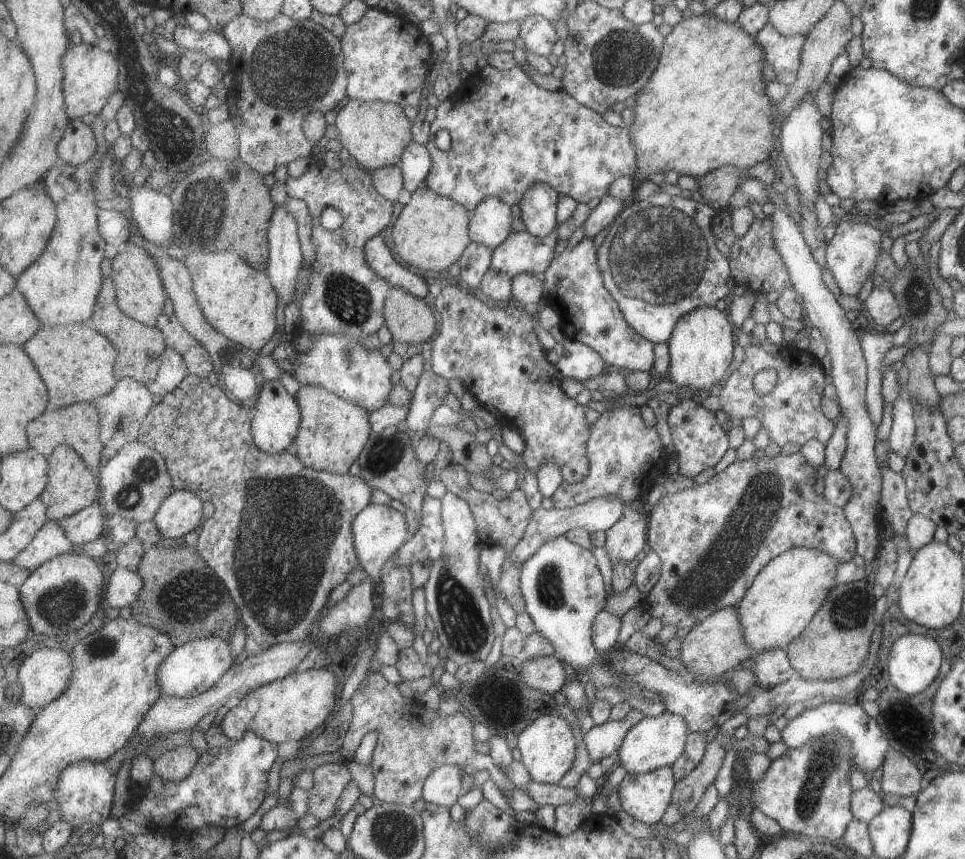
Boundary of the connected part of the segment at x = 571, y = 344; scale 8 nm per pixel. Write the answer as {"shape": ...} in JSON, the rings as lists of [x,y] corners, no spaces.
{"shape":[[[570,338],[565,343],[565,356],[557,364],[564,377],[588,380],[605,373],[605,362],[588,344]]]}

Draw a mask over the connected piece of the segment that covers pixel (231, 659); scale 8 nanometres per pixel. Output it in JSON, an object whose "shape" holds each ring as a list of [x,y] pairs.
{"shape":[[[220,636],[197,639],[176,648],[160,668],[159,678],[165,695],[178,698],[196,697],[211,691],[231,671],[236,662],[233,645]]]}

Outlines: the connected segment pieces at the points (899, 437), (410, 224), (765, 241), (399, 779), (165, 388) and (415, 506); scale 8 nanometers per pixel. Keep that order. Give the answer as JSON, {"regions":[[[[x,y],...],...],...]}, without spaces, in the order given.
{"regions":[[[[901,394],[896,398],[892,410],[892,431],[890,432],[890,448],[901,458],[908,458],[910,448],[916,438],[916,420],[914,419],[913,404],[907,395]]],[[[425,182],[413,194],[411,203],[405,206],[399,219],[396,221],[393,231],[396,251],[403,261],[416,268],[426,271],[447,272],[450,266],[454,266],[454,264],[463,260],[467,249],[471,247],[473,242],[471,238],[472,218],[472,214],[468,211],[468,208],[464,207],[464,204],[460,204],[459,201],[452,198],[441,196]]],[[[729,210],[718,211],[712,220],[712,231],[715,238],[720,238],[730,247],[729,266],[731,276],[737,285],[744,287],[745,290],[752,290],[763,295],[767,292],[776,291],[780,293],[776,304],[785,317],[792,320],[800,320],[804,317],[804,308],[798,303],[799,295],[796,293],[788,268],[774,248],[774,226],[770,222],[769,216],[763,220],[754,218],[750,230],[745,236],[738,238],[733,232],[733,220]]],[[[381,672],[367,676],[351,703],[355,716],[339,752],[345,760],[354,760],[366,734],[378,732],[379,742],[372,764],[377,778],[376,799],[379,802],[414,806],[418,800],[425,799],[425,787],[430,776],[441,766],[454,765],[464,766],[470,776],[478,774],[480,770],[488,770],[495,784],[506,792],[514,811],[536,814],[540,810],[538,802],[526,790],[516,786],[491,755],[480,754],[476,750],[475,724],[466,714],[458,711],[453,716],[442,716],[438,710],[432,710],[422,701],[405,698],[400,692],[400,683],[388,682]]],[[[168,348],[164,354],[163,367],[157,382],[151,383],[149,388],[158,396],[165,396],[175,392],[191,375],[188,360],[176,348]]],[[[390,426],[385,432],[374,433],[368,442],[367,448],[360,458],[362,475],[368,484],[376,491],[386,492],[392,499],[398,499],[406,507],[408,518],[408,534],[415,535],[422,528],[423,510],[427,491],[431,482],[428,482],[428,466],[420,460],[414,440],[409,431],[400,430],[398,426]]]]}

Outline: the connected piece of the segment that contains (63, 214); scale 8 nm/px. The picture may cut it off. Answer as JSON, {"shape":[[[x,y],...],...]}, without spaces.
{"shape":[[[60,162],[48,173],[45,188],[59,206],[59,224],[47,252],[19,279],[19,290],[28,296],[40,320],[44,320],[44,324],[60,326],[90,320],[96,312],[107,280],[102,264],[106,260],[109,243],[104,239],[98,222],[100,206],[88,204],[88,198],[84,196],[90,194],[82,194],[82,190],[70,192],[66,188],[70,186],[70,176],[74,176],[70,170],[78,170],[78,166]]]}

